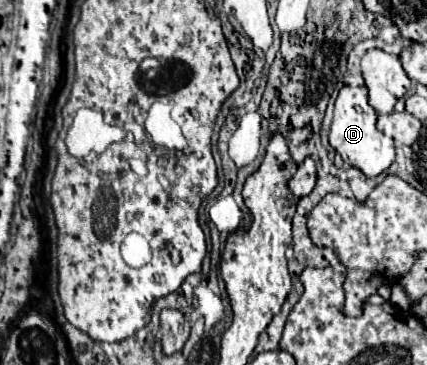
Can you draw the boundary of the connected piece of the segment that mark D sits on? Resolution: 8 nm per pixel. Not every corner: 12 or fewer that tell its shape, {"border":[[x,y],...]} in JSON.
{"border":[[343,87],[331,147],[365,177],[395,161],[365,87]]}

